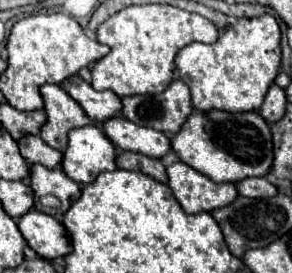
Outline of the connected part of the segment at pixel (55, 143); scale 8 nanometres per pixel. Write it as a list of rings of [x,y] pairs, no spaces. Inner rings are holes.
[[[59,84],[41,86],[41,96],[47,114],[47,122],[41,128],[41,138],[55,150],[63,152],[69,142],[69,130],[87,126],[91,120]]]

